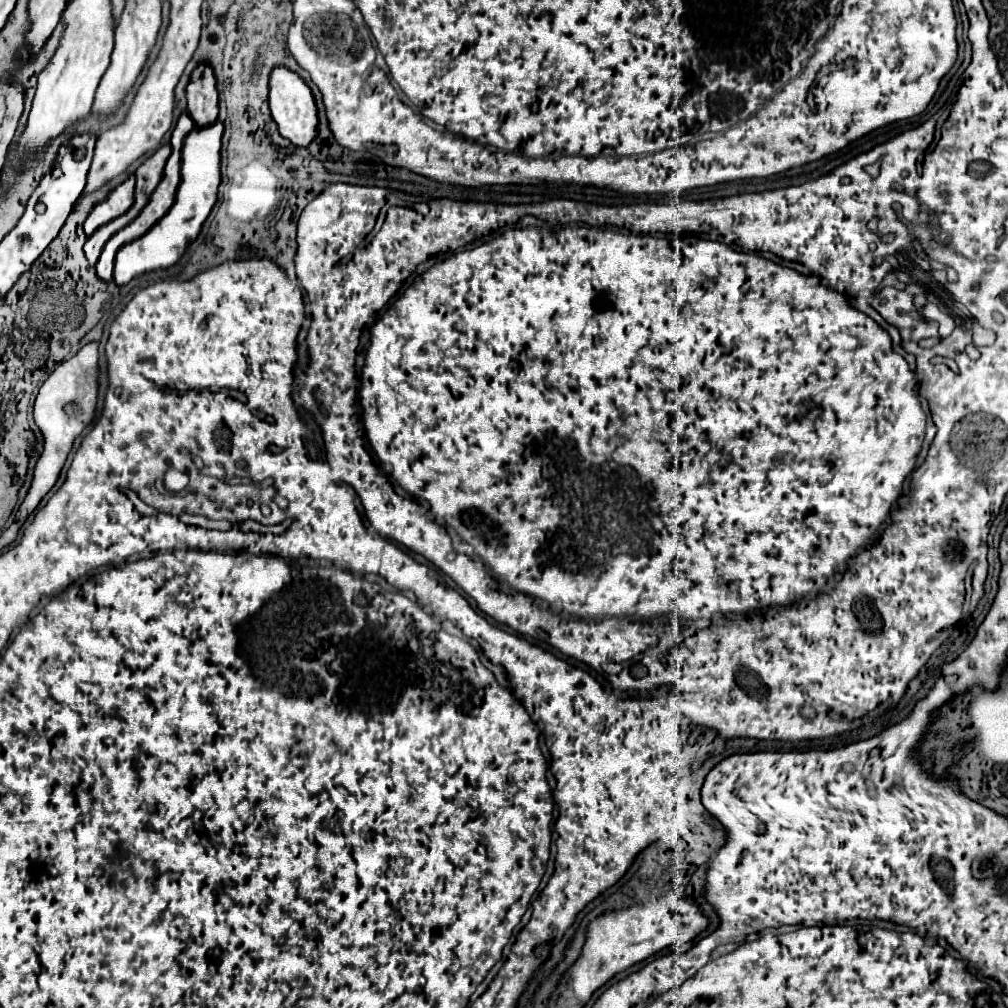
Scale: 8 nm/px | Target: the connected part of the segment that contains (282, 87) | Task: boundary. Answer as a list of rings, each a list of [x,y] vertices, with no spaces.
[[[275,67],[269,79],[269,107],[275,123],[279,125],[279,133],[289,139],[297,147],[307,147],[317,135],[319,135],[319,119],[317,119],[317,105],[315,97],[311,95],[311,89],[305,85],[305,81],[285,69],[285,67]]]

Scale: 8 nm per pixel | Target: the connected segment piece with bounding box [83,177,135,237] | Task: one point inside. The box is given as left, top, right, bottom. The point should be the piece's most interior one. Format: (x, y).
(119, 201)

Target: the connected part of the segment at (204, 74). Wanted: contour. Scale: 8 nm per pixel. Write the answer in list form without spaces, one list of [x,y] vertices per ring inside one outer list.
[[[197,65],[187,85],[189,115],[197,127],[207,127],[217,121],[219,115],[219,93],[215,87],[215,75],[211,67]]]

